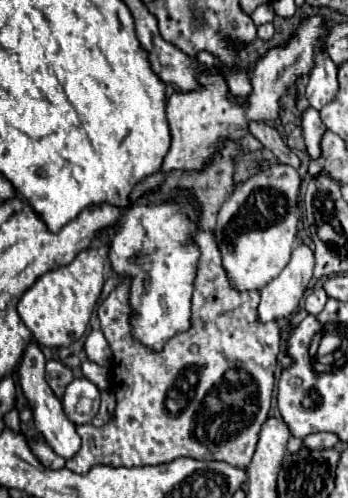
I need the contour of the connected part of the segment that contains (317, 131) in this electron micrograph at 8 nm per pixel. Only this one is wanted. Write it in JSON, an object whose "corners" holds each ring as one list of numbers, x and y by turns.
{"corners":[[306,109,304,115,302,115,302,129,304,129,304,141,306,141,306,149,310,153,312,159,318,159,320,157,320,141,322,141,322,135,326,133,326,127,320,119,320,113,316,109]]}

